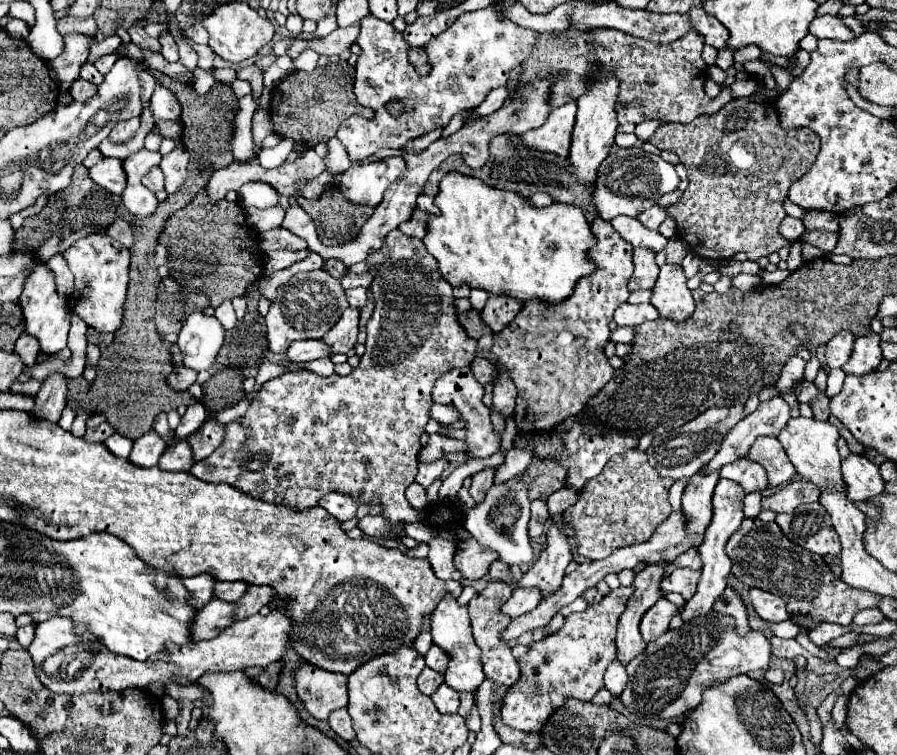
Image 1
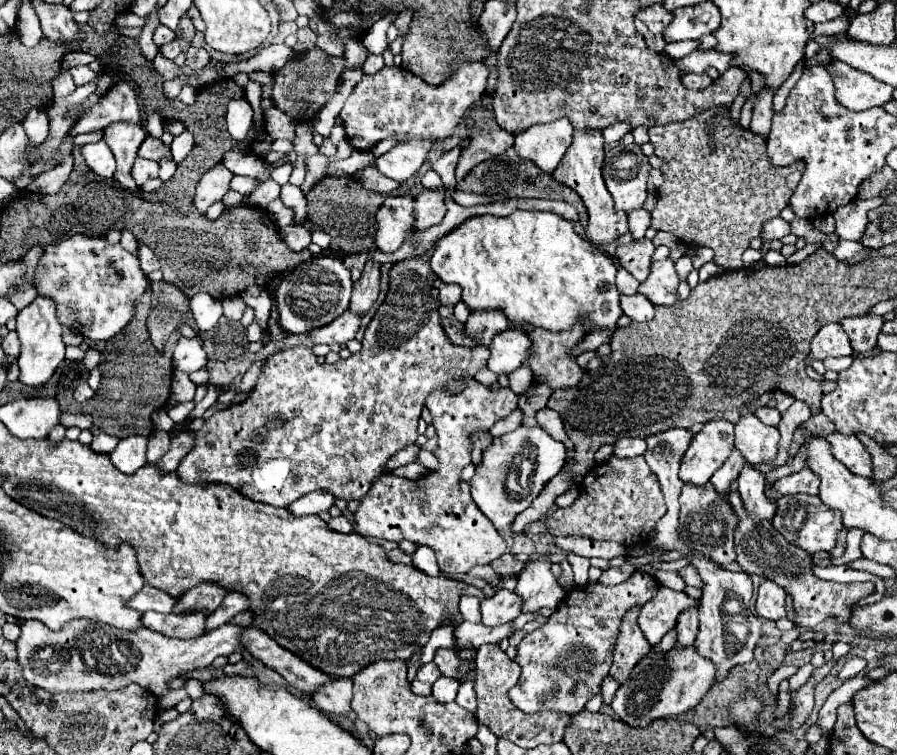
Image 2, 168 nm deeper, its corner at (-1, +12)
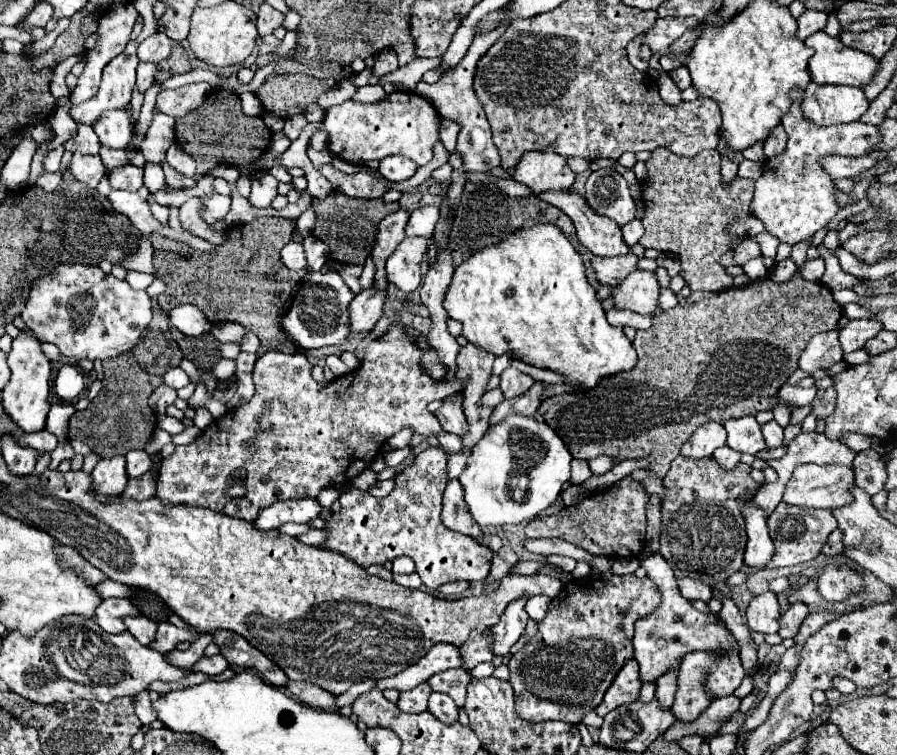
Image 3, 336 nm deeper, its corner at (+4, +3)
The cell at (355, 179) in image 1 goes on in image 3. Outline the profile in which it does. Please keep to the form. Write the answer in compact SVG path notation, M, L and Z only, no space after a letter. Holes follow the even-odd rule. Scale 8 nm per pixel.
M389 155L379 161L379 173L389 181L405 181L417 171L417 163L401 155Z

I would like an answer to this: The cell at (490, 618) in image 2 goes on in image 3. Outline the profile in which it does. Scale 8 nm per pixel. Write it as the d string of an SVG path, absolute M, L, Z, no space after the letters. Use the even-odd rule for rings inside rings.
M471 631L469 639L461 645L461 655L463 655L463 669L471 671L477 663L481 661L493 661L493 635L489 631Z

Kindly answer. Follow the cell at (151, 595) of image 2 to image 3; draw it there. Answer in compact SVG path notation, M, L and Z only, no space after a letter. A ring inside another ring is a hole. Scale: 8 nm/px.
M105 599L101 607L97 607L97 623L107 633L123 633L123 619L129 615L141 615L141 611L135 603L131 603L131 599Z

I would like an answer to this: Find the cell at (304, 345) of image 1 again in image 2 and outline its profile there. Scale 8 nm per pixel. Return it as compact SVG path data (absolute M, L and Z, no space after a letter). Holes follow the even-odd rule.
M346 310L342 316L338 316L332 324L322 326L318 330L308 332L308 336L316 342L316 344L340 344L344 346L348 340L352 340L360 328L360 314L354 314L352 310Z

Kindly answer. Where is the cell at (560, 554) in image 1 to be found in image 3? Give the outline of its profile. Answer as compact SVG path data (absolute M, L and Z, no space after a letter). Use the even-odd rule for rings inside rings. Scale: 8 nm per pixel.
M519 597L509 603L509 607L503 611L501 621L491 627L491 633L495 635L493 653L495 655L509 655L511 645L521 637L525 631L525 625L529 621L529 615L525 611L525 603L529 597Z

